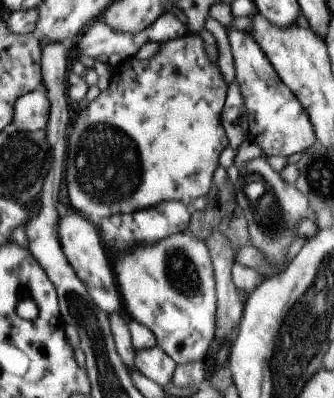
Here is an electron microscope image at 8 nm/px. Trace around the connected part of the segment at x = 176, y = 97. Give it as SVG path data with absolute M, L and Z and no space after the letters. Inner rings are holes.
M187 32L187 35L175 38L159 44L159 51L146 60L137 59L135 56L123 58L114 68L111 69L109 84L105 91L100 91L92 102L89 102L85 108L79 112L79 121L75 119L69 133L66 135L67 148L64 155L64 173L65 187L67 190L67 199L79 211L81 215L87 218L95 227L97 221L107 219L113 214L128 214L132 211L147 209L153 207L161 201L181 202L184 206L191 205L191 202L197 197L203 197L211 187L211 175L218 165L218 157L221 151L227 146L227 137L221 126L221 107L225 97L226 85L223 82L219 68L208 60L202 39L197 34Z

